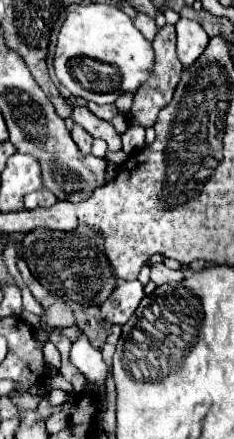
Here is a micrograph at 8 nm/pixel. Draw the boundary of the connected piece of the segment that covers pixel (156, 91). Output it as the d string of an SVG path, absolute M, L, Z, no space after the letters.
M165 25L163 29L159 29L155 41L153 41L153 49L155 49L155 71L151 73L151 79L139 87L139 91L135 93L135 99L133 99L133 107L127 115L127 125L129 127L153 127L155 121L157 121L157 113L171 101L173 93L175 93L175 87L181 79L181 71L183 71L183 65L179 63L177 59L177 51L175 51L175 27L173 25Z

